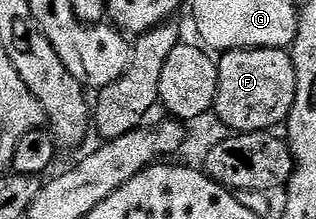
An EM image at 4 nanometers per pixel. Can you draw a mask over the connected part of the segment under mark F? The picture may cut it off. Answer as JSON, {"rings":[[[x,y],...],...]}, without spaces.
{"rings":[[[229,50],[221,53],[216,67],[218,72],[218,92],[214,114],[220,117],[224,126],[229,126],[229,131],[249,134],[255,130],[271,131],[276,125],[287,123],[288,113],[294,104],[296,95],[296,73],[292,63],[291,53],[282,50]]]}

